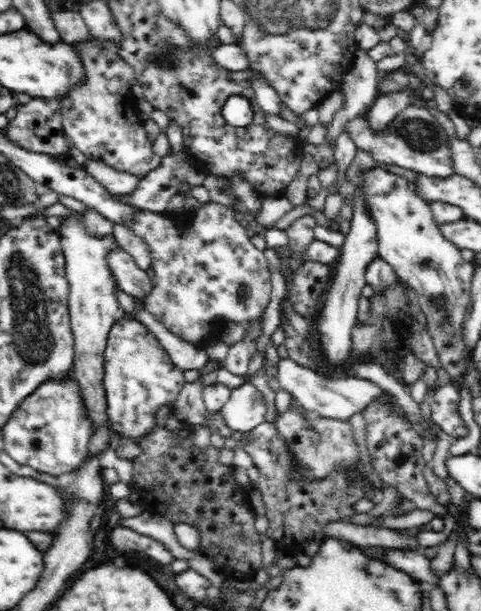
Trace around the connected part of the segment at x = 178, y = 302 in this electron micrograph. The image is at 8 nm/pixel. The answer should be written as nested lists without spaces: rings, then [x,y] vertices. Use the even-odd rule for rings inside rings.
[[[209,201],[193,212],[190,218],[186,218],[184,214],[175,219],[167,219],[164,213],[137,209],[133,218],[124,222],[129,230],[133,230],[151,246],[150,268],[155,275],[152,277],[152,291],[143,298],[144,309],[153,314],[173,335],[203,350],[214,339],[219,340],[223,324],[233,321],[247,326],[250,321],[255,321],[264,314],[271,300],[272,282],[266,256],[251,243],[245,227],[239,225],[239,221],[235,219],[234,211],[218,202]],[[241,286],[249,288],[244,299],[239,295]]]

